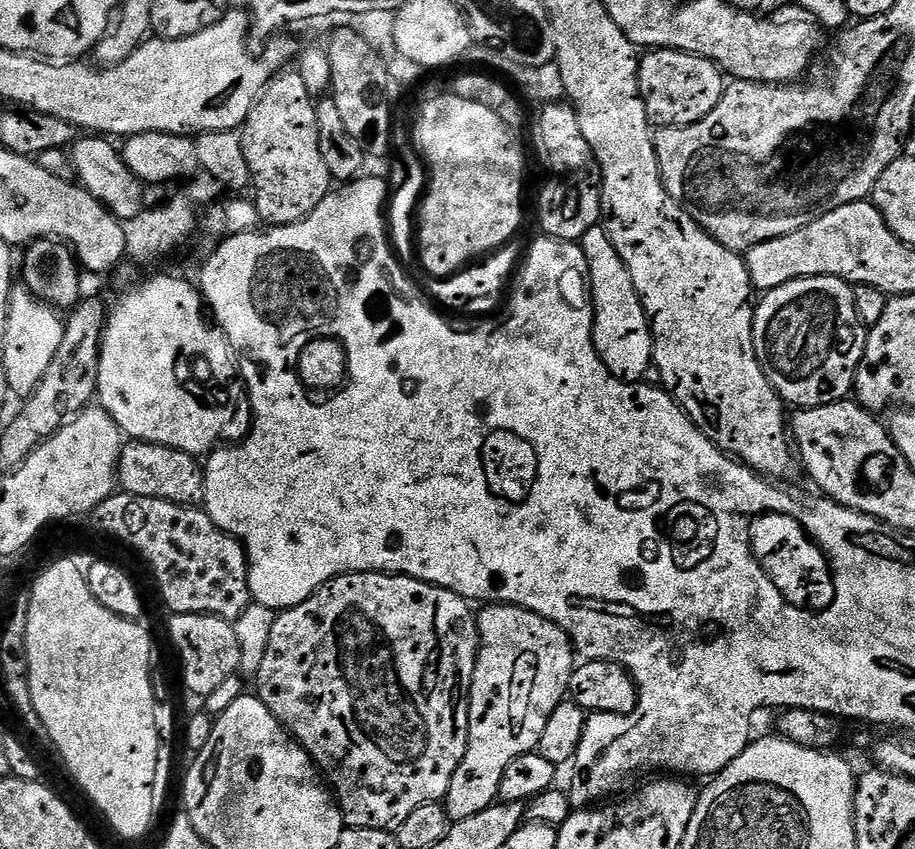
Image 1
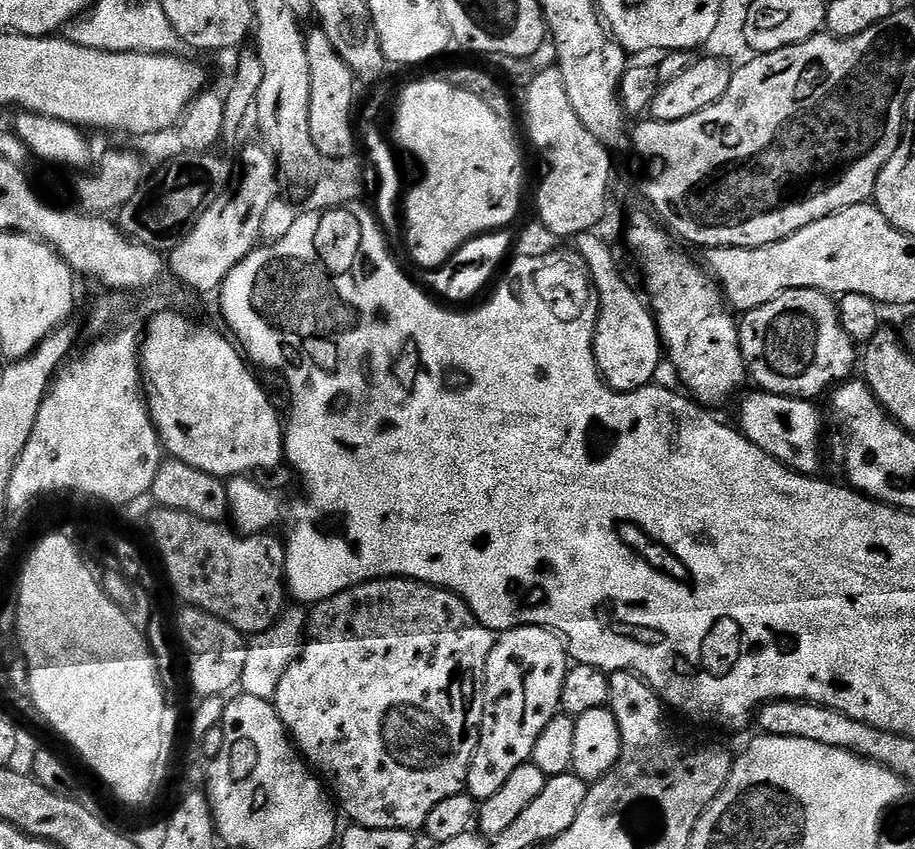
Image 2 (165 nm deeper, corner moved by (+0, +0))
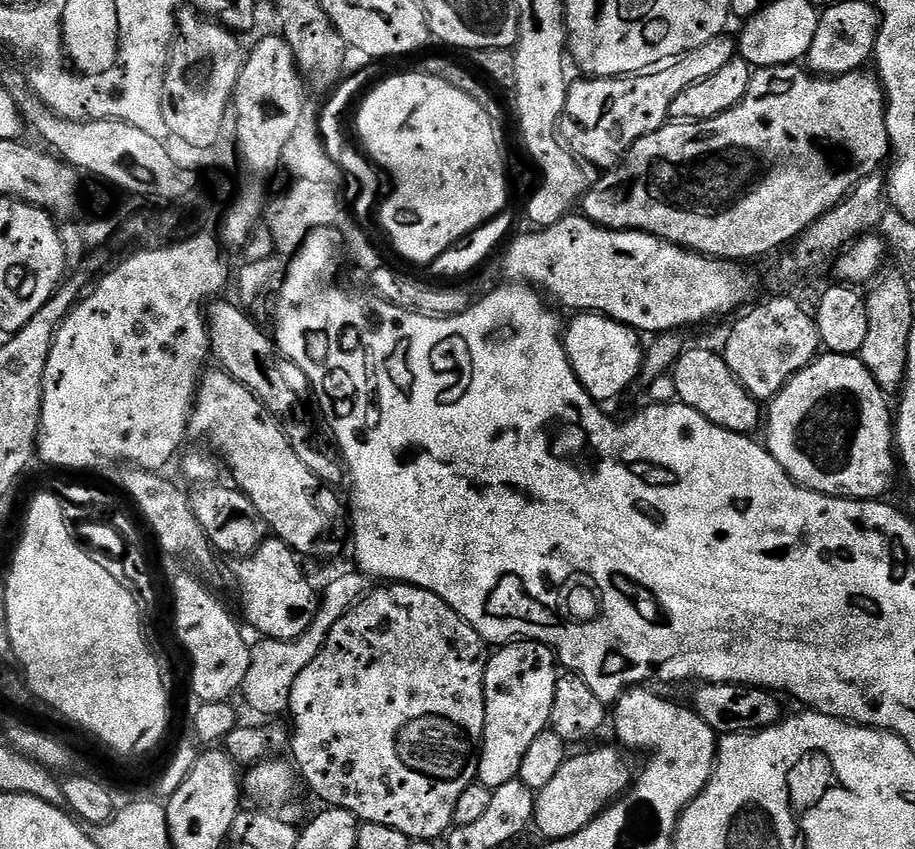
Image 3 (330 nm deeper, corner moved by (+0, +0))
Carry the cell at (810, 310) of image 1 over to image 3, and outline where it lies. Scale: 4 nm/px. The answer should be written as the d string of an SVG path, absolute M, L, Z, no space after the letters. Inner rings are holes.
M780 296L765 308L748 312L732 328L728 341L722 347L726 366L738 378L738 382L758 402L771 401L780 393L794 374L798 374L817 356L822 345L813 313L808 312L796 300Z

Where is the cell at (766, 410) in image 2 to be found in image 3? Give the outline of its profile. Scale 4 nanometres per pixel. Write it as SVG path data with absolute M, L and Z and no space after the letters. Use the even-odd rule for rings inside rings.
M691 348L680 353L680 359L670 372L679 403L698 410L698 414L731 432L755 433L755 428L762 424L762 408L758 401L738 382L719 351Z

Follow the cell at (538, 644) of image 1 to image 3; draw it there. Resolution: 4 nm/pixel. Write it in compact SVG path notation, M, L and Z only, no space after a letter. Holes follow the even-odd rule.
M525 640L523 642L513 642L495 649L496 652L487 661L484 670L484 742L480 746L480 771L478 773L479 783L484 784L490 789L498 786L506 786L506 782L517 779L520 774L520 767L522 766L522 758L526 758L526 750L534 743L534 738L538 738L538 734L542 734L549 727L552 718L552 707L554 706L554 690L556 689L556 682L558 679L558 657L551 648L544 644L537 644L534 640Z

